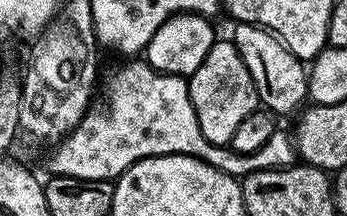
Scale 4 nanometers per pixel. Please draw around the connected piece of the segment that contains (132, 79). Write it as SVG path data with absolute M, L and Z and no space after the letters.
M123 61L119 68L107 79L107 96L103 103L97 102L72 131L58 143L54 144L51 155L52 176L64 175L78 179L106 179L114 181L124 175L134 163L154 155L192 155L195 159L205 161L221 173L236 177L246 177L258 171L272 171L278 167L289 167L296 162L295 140L283 129L277 129L261 149L254 153L239 155L230 146L211 143L201 133L197 125L197 113L193 113L193 101L189 97L188 80L181 75L170 75L153 69L146 61Z

